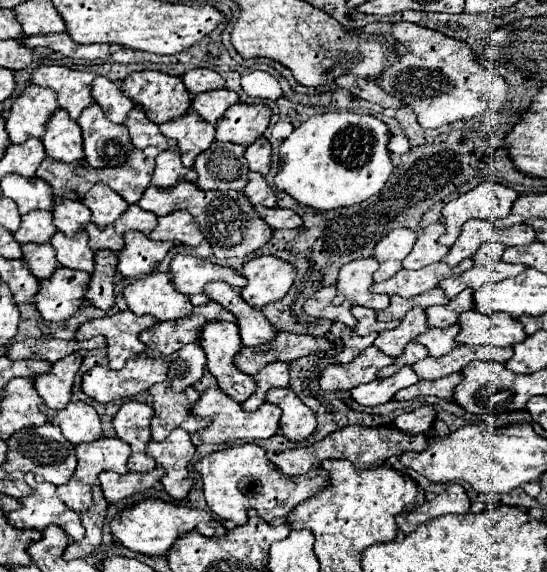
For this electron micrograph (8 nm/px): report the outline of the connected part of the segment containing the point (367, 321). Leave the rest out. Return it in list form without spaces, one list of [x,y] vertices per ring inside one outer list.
[[[354,306],[352,308],[352,314],[356,316],[358,324],[354,328],[356,334],[360,336],[366,336],[370,332],[382,332],[382,330],[388,330],[388,328],[396,328],[400,324],[400,320],[392,320],[392,322],[378,322],[376,320],[376,312],[370,308],[362,308],[362,306]]]

